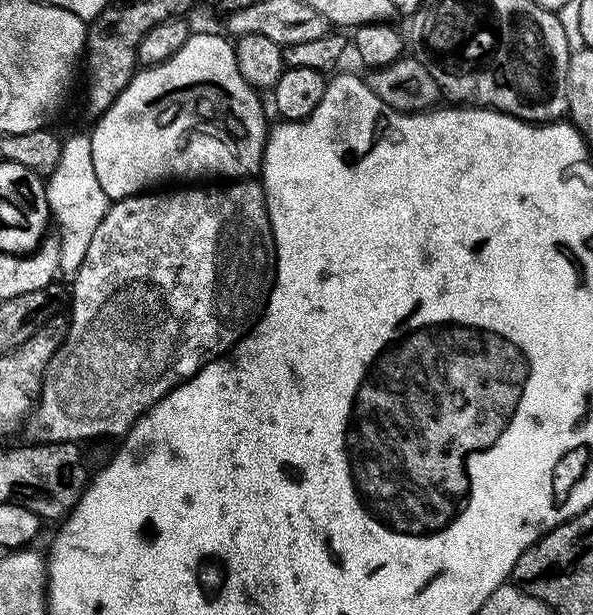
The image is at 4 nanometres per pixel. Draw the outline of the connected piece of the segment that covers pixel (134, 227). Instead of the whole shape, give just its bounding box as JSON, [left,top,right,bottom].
[37,178,275,444]

